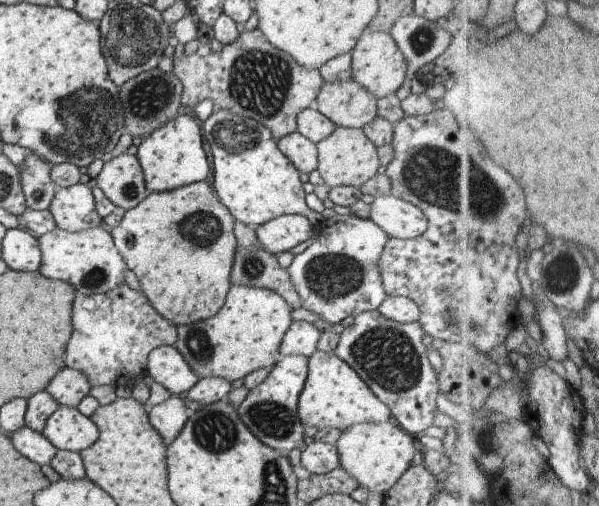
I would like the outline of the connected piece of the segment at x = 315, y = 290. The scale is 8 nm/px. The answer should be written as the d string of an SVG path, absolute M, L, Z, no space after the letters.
M354 213L339 215L334 219L322 218L314 230L314 242L297 254L287 268L294 288L303 300L302 307L320 314L330 324L342 322L348 316L355 317L366 311L376 311L388 296L383 289L379 258L390 236L372 219L362 219Z

